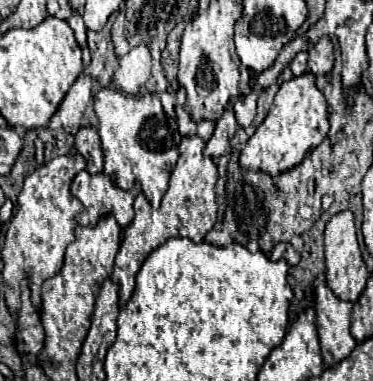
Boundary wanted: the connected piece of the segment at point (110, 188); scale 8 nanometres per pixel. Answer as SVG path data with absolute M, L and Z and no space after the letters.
M80 171L72 181L72 193L84 205L84 211L76 217L78 223L96 225L102 215L112 215L118 225L126 227L134 219L134 191L140 191L140 187L122 191L112 175L90 175L88 171Z

